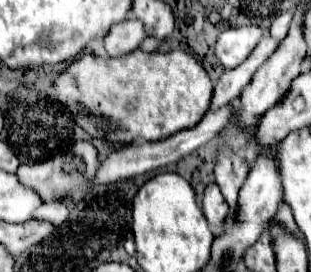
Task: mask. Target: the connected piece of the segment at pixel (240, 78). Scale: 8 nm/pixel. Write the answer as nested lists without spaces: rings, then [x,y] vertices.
[[[264,37],[242,65],[238,65],[234,69],[226,69],[222,73],[222,77],[214,85],[212,107],[224,107],[224,105],[232,103],[234,99],[238,99],[240,93],[242,93],[242,89],[244,89],[244,85],[252,79],[252,75],[256,73],[256,69],[268,59],[268,55],[276,47],[278,47],[278,41],[274,41],[270,37]]]

